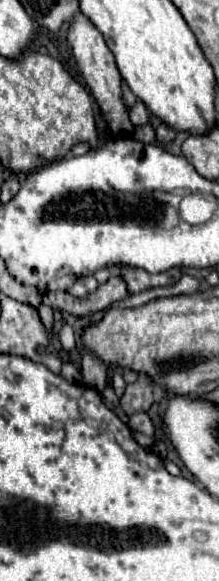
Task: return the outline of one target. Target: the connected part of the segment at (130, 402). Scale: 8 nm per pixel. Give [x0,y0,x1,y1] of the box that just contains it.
[121,375,153,415]

